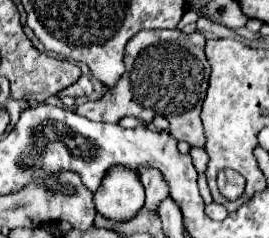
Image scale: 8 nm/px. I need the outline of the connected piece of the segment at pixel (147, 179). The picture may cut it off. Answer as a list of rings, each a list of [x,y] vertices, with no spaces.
[[[141,166],[139,170],[141,174],[141,182],[145,186],[145,206],[149,210],[155,210],[159,206],[159,202],[169,196],[169,184],[165,182],[165,176],[157,170],[157,168],[149,168],[149,166]]]

